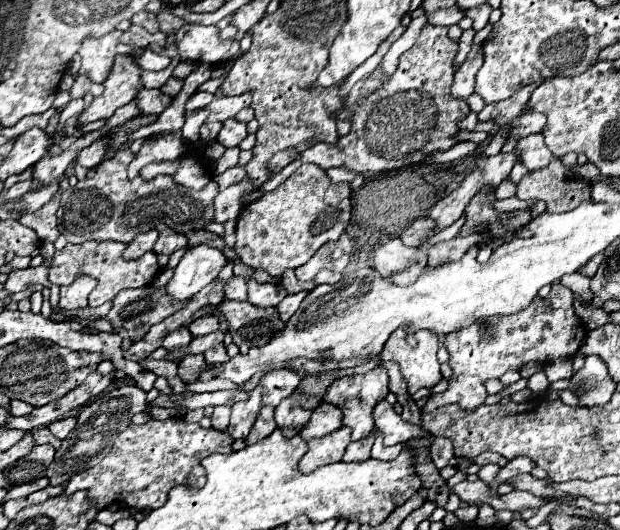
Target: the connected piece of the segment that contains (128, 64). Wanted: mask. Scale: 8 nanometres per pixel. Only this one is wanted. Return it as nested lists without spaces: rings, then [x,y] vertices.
[[[117,55],[111,75],[103,83],[105,93],[93,99],[93,103],[81,113],[79,123],[109,119],[115,113],[115,109],[133,101],[137,93],[143,89],[141,73],[143,71],[137,67],[131,55]]]

